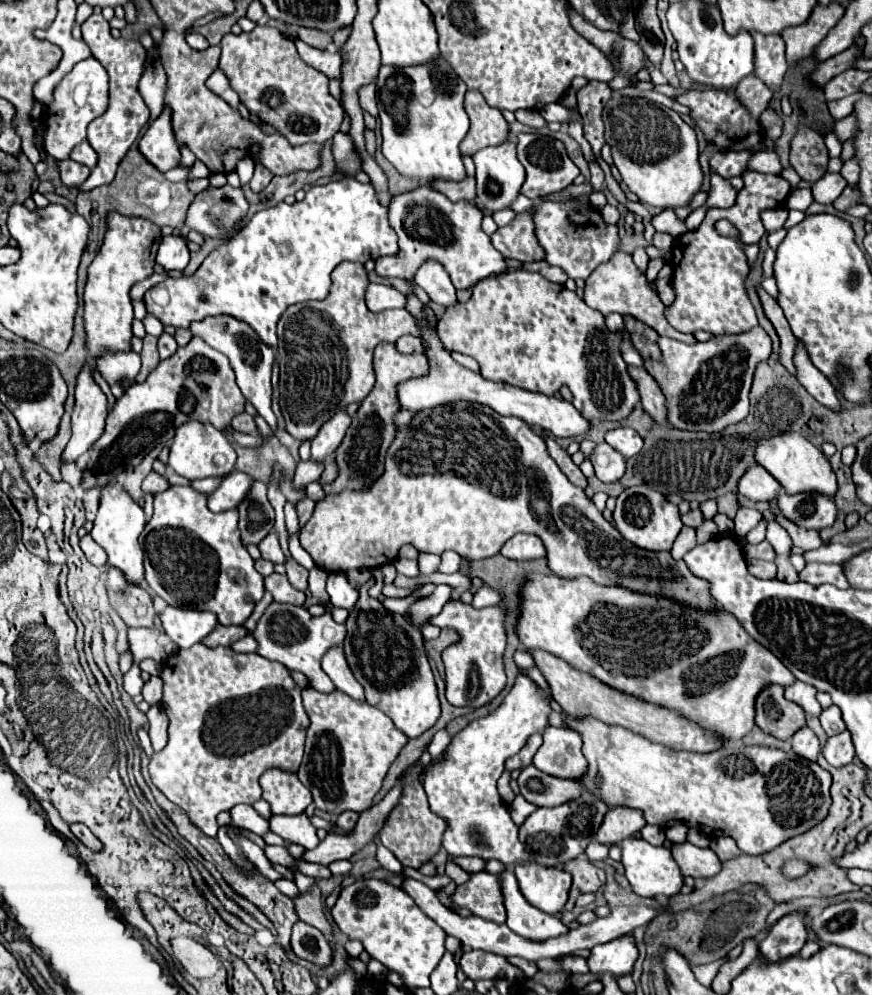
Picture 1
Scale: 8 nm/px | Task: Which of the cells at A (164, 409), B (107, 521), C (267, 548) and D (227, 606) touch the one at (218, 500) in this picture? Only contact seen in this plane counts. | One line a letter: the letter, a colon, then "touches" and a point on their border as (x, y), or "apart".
A: apart
B: apart
C: apart
D: touches (214, 511)

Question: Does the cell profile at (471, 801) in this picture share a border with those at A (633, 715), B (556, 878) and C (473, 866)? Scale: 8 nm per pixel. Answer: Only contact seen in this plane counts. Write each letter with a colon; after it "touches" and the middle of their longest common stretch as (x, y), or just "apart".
A: touches (533, 657)
B: touches (521, 862)
C: touches (470, 855)

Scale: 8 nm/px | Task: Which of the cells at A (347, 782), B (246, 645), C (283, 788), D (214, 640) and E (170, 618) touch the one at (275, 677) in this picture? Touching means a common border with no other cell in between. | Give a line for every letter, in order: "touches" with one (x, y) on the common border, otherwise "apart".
A: touches (306, 729)
B: touches (241, 652)
C: touches (267, 770)
D: touches (215, 646)
E: touches (191, 646)

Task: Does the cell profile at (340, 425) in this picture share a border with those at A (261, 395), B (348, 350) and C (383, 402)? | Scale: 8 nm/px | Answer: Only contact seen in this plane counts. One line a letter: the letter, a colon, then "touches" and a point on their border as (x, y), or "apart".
A: apart
B: touches (326, 421)
C: touches (342, 437)

